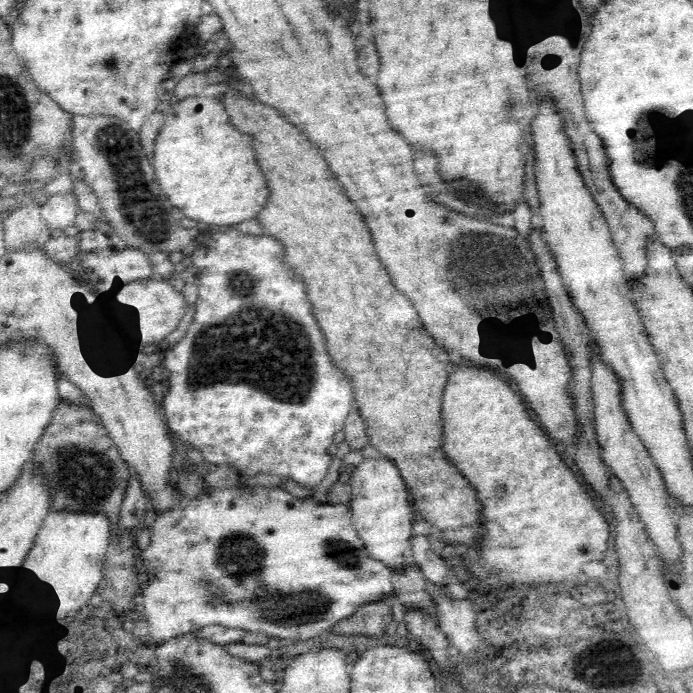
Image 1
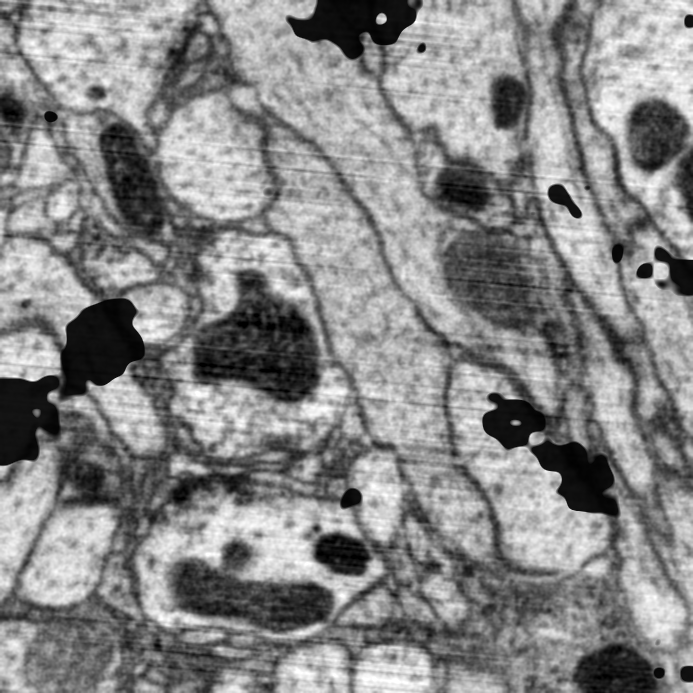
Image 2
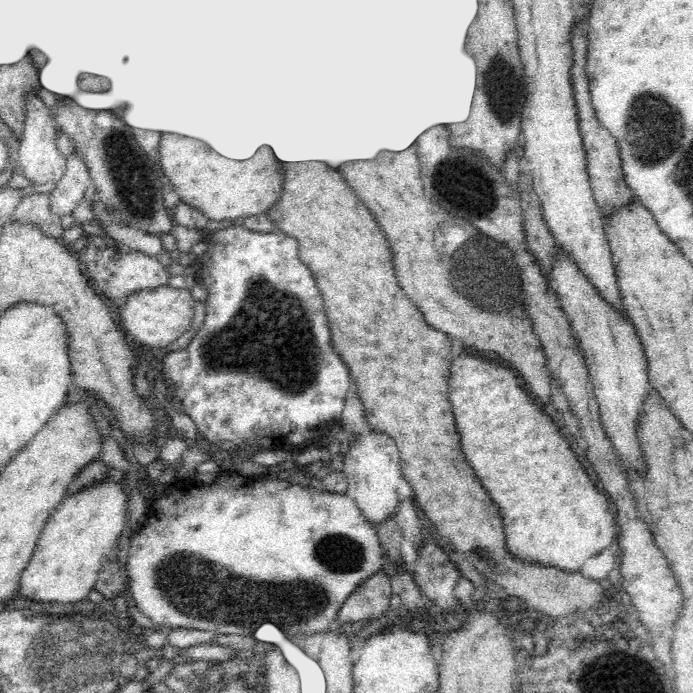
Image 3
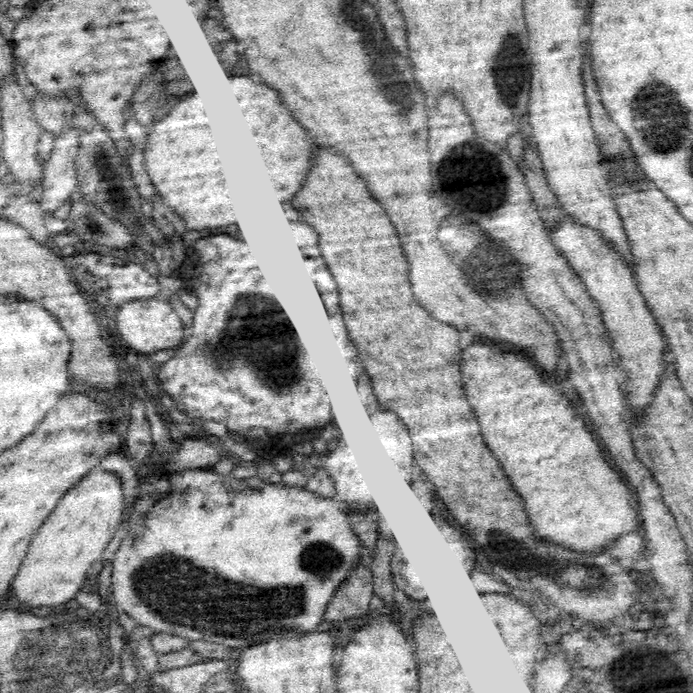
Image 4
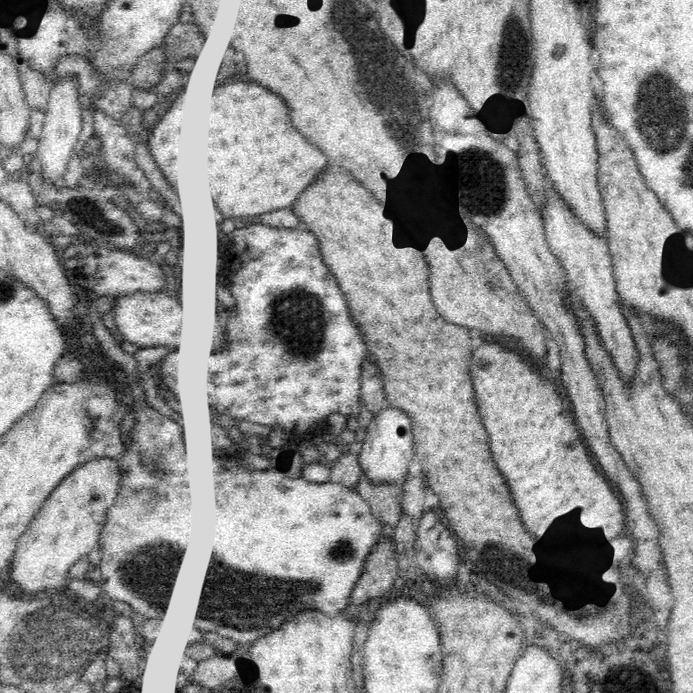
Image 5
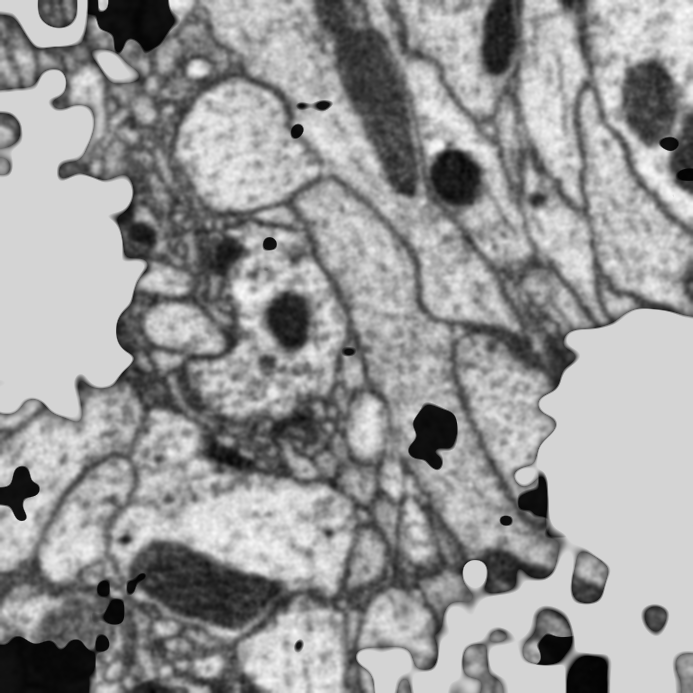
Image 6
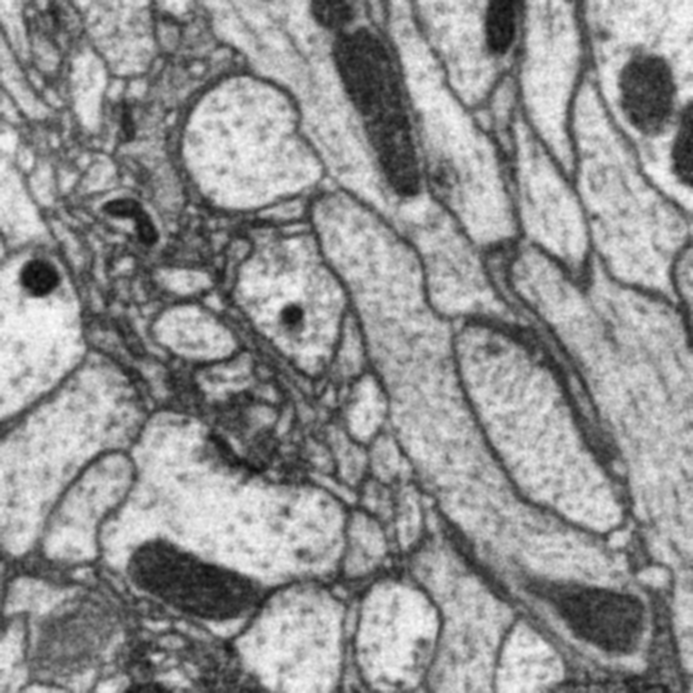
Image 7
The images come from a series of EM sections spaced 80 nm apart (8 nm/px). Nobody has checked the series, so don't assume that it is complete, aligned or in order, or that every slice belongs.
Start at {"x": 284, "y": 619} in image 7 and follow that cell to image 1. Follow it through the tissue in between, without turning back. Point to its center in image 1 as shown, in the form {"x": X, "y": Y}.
{"x": 315, "y": 692}

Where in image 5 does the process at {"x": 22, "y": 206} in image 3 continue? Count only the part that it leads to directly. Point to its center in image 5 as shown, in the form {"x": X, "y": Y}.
{"x": 17, "y": 193}

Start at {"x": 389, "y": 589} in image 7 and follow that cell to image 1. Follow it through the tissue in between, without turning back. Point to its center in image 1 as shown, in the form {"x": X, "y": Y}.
{"x": 394, "y": 688}

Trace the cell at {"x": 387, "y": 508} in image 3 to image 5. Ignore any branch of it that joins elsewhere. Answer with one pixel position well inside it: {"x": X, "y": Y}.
{"x": 388, "y": 451}

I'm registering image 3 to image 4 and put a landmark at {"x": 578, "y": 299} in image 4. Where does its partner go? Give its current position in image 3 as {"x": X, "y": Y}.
{"x": 557, "y": 309}

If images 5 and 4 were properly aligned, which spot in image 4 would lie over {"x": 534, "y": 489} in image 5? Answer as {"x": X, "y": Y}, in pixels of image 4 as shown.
{"x": 544, "y": 479}

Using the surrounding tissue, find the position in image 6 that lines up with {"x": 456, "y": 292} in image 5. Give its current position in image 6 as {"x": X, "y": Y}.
{"x": 438, "y": 290}

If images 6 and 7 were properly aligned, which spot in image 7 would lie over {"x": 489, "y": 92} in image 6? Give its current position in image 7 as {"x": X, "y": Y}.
{"x": 489, "y": 92}

